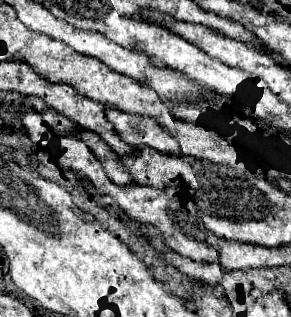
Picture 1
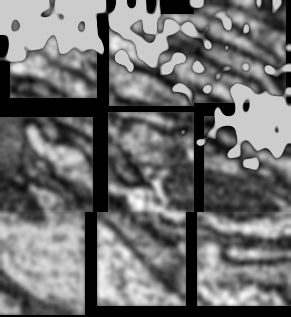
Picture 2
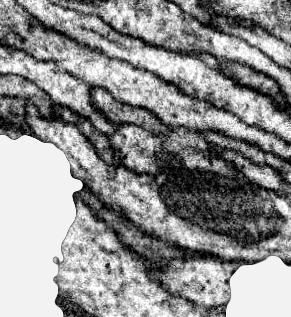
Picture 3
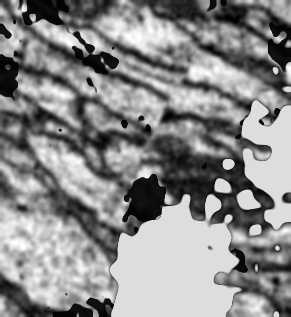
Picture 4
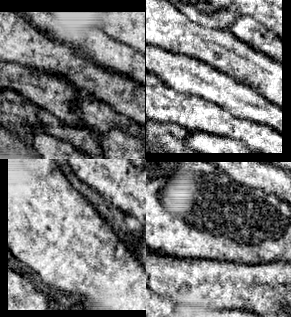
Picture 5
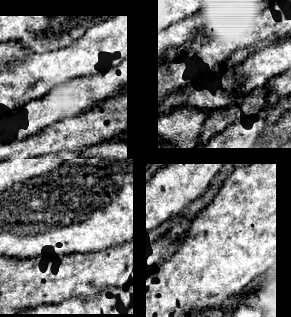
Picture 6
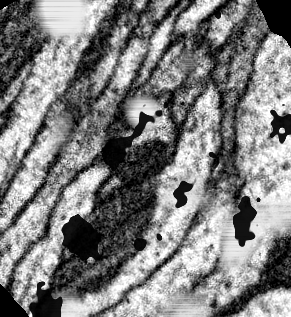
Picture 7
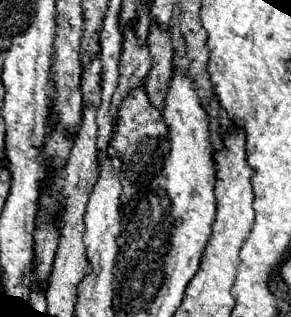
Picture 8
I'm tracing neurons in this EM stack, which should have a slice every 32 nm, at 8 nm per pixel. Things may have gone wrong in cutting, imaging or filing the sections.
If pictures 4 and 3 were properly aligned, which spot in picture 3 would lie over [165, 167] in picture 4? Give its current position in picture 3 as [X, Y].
[159, 180]

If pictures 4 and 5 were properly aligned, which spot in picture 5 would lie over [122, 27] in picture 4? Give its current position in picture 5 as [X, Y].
[127, 26]

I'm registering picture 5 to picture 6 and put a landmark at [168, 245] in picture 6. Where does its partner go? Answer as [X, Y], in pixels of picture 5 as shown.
[114, 232]

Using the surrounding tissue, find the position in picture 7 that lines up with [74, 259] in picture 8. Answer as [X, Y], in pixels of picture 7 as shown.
[38, 220]

